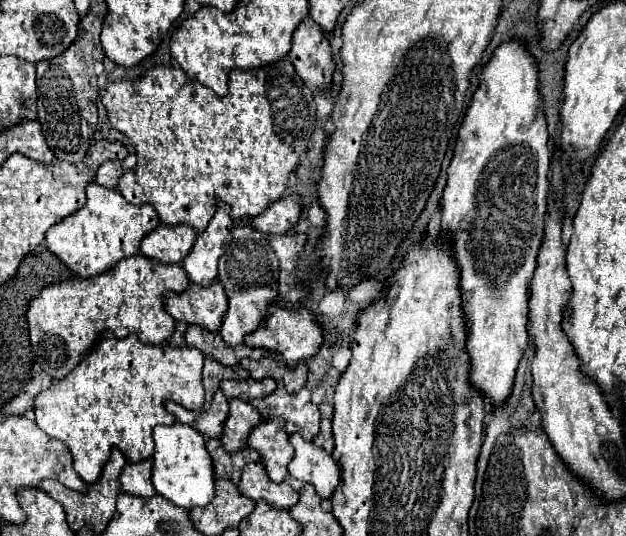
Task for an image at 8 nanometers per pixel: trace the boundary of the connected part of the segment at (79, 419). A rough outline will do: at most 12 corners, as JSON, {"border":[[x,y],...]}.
{"border":[[106,333],[36,425],[88,485],[112,447],[152,457],[170,399],[202,409],[204,355]]}

